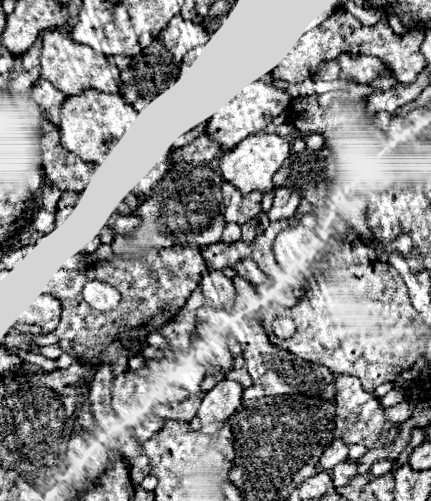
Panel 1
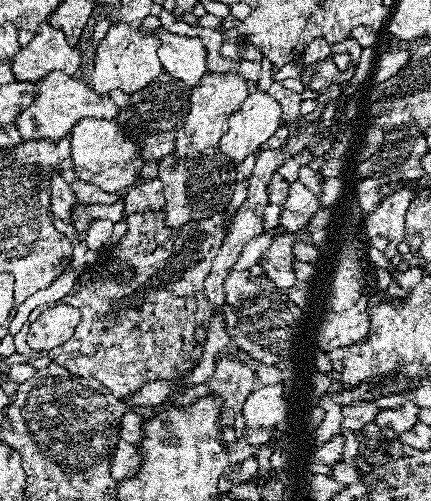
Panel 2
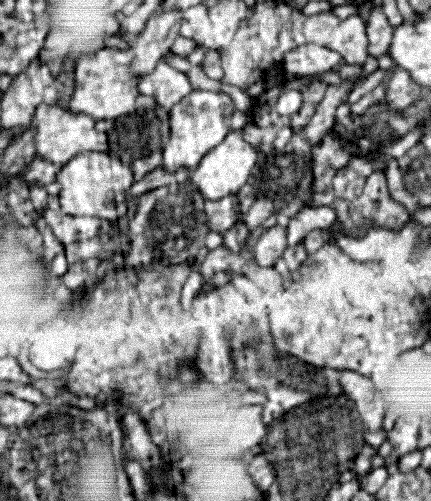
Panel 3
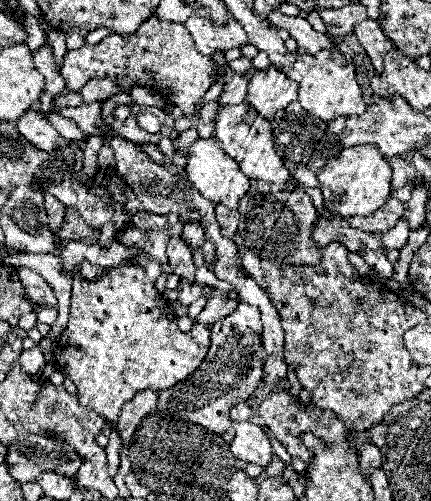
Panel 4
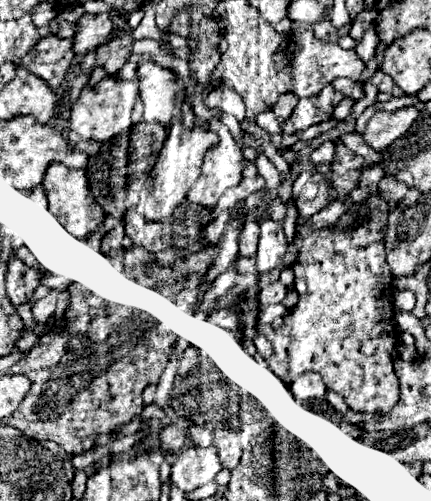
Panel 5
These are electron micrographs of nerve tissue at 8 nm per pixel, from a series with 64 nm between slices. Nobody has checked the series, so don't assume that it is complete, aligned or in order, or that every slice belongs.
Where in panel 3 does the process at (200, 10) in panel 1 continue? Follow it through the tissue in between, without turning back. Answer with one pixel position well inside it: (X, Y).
(182, 46)

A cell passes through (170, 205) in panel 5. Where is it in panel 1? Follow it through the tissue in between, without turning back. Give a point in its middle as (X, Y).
(243, 109)

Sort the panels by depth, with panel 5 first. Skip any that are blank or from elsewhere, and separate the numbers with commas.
5, 2, 4, 3, 1

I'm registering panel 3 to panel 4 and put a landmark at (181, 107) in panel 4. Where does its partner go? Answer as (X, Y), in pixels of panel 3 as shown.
(252, 91)

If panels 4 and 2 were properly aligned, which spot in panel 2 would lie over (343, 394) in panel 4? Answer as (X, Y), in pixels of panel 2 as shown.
(155, 365)

